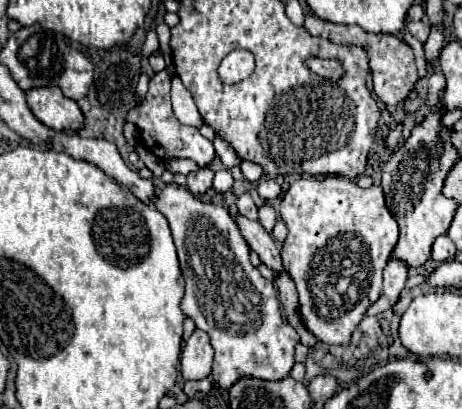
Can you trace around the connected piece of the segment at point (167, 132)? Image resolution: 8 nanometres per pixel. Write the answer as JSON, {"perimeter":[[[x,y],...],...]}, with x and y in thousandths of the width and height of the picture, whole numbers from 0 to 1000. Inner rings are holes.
{"perimeter":[[[377,166],[368,171],[351,171],[342,176],[329,196],[325,196],[325,215],[320,215],[320,235],[316,244],[299,259],[286,264],[273,279],[277,298],[290,298],[299,308],[303,323],[303,342],[307,352],[346,391],[372,391],[372,386],[411,386],[420,391],[429,406],[450,406],[459,396],[463,377],[463,357],[455,342],[446,342],[429,313],[390,303],[390,293],[381,293],[368,244],[364,244],[364,215],[368,215],[368,176],[377,176]]]}

